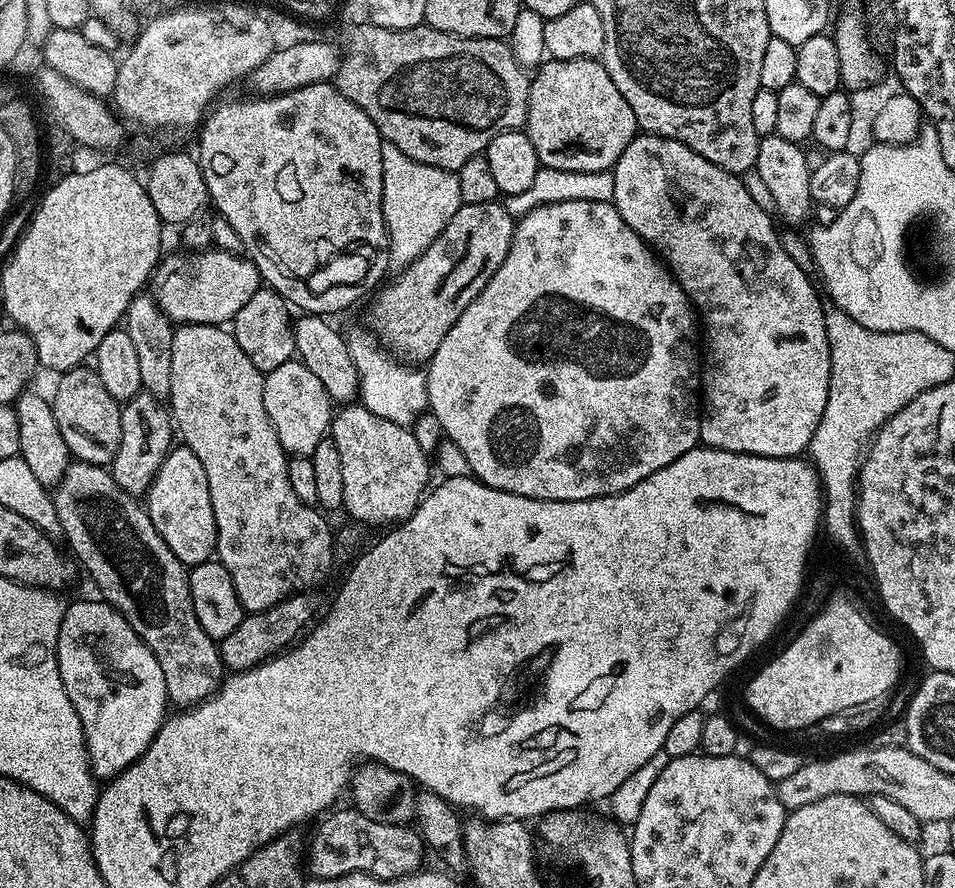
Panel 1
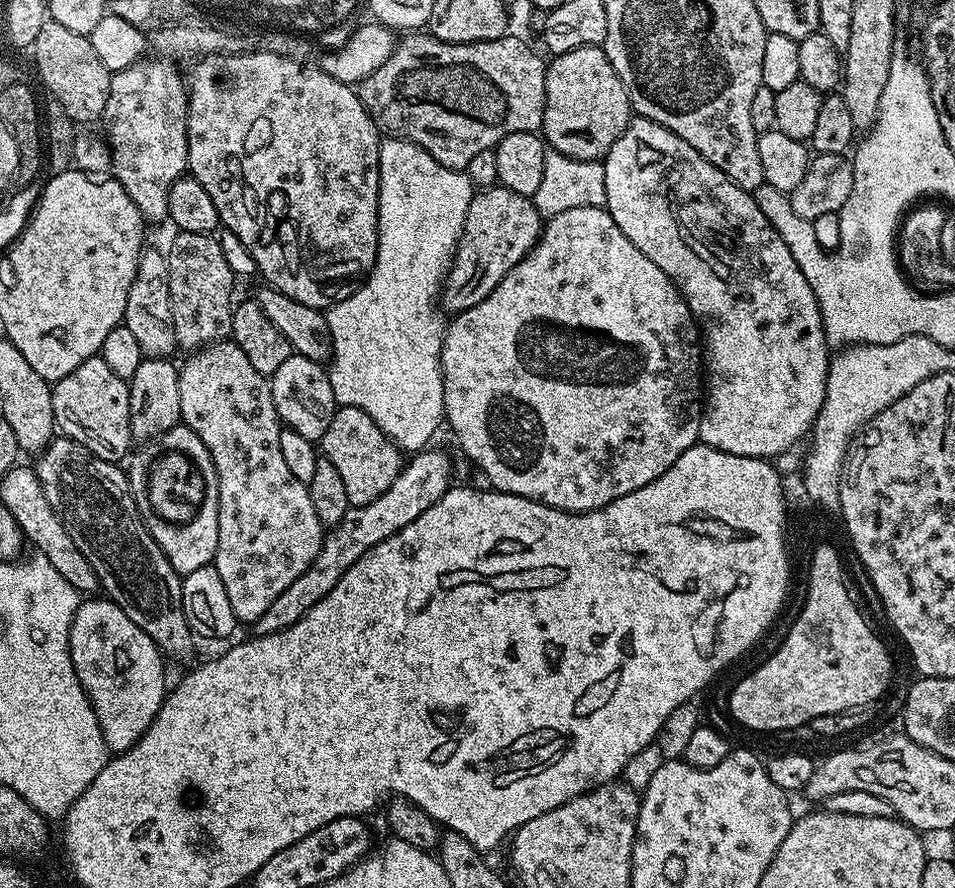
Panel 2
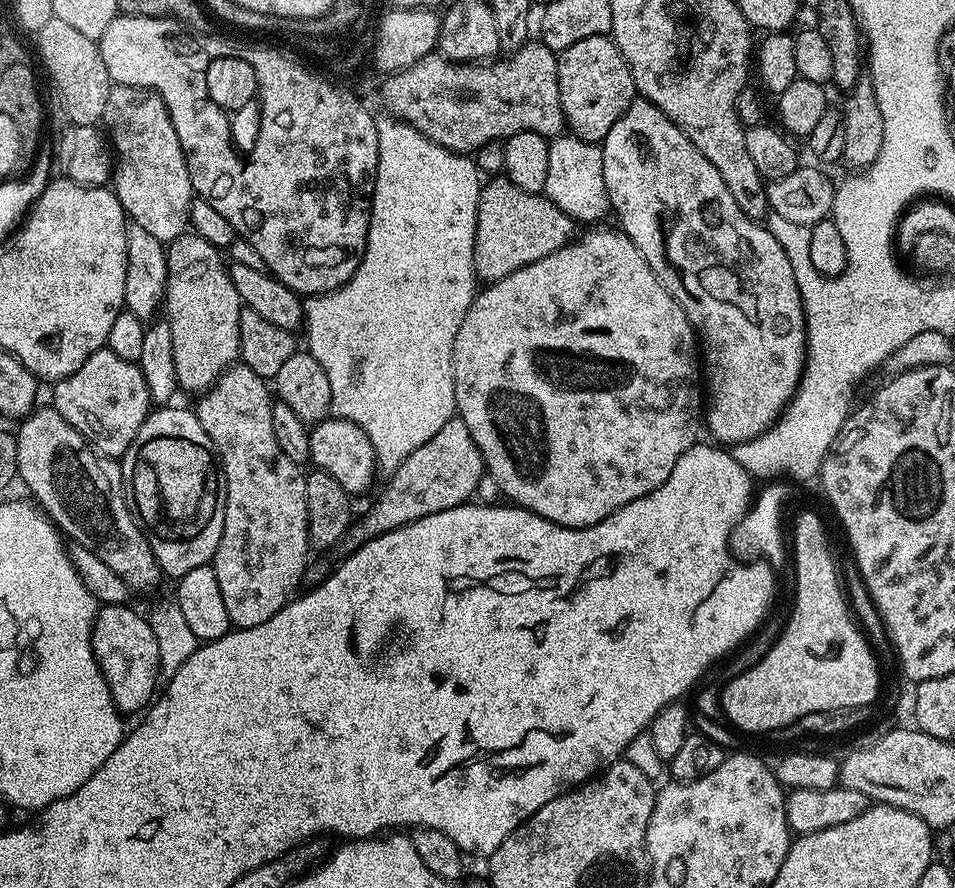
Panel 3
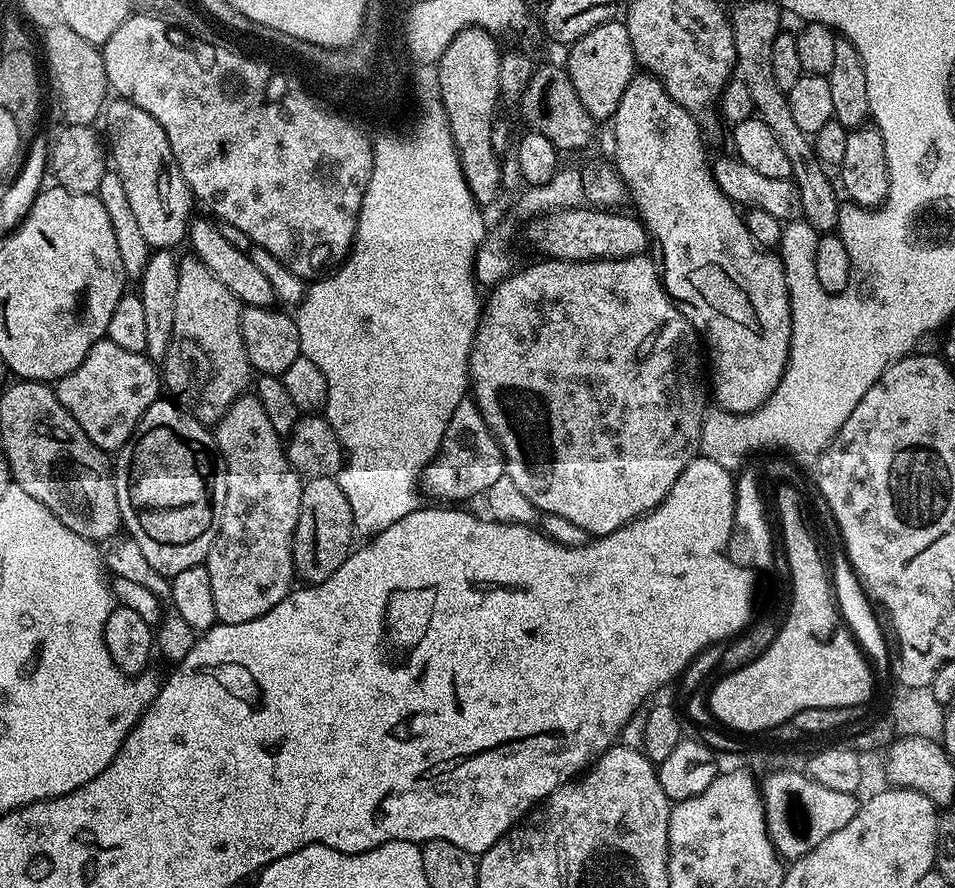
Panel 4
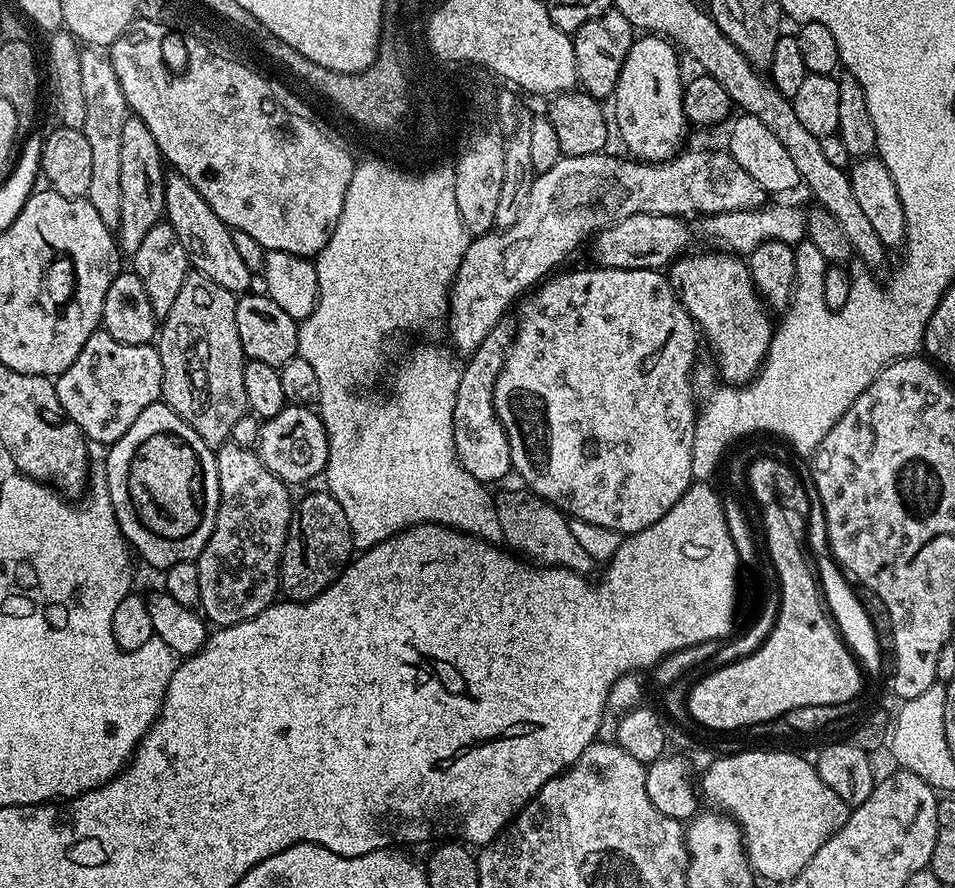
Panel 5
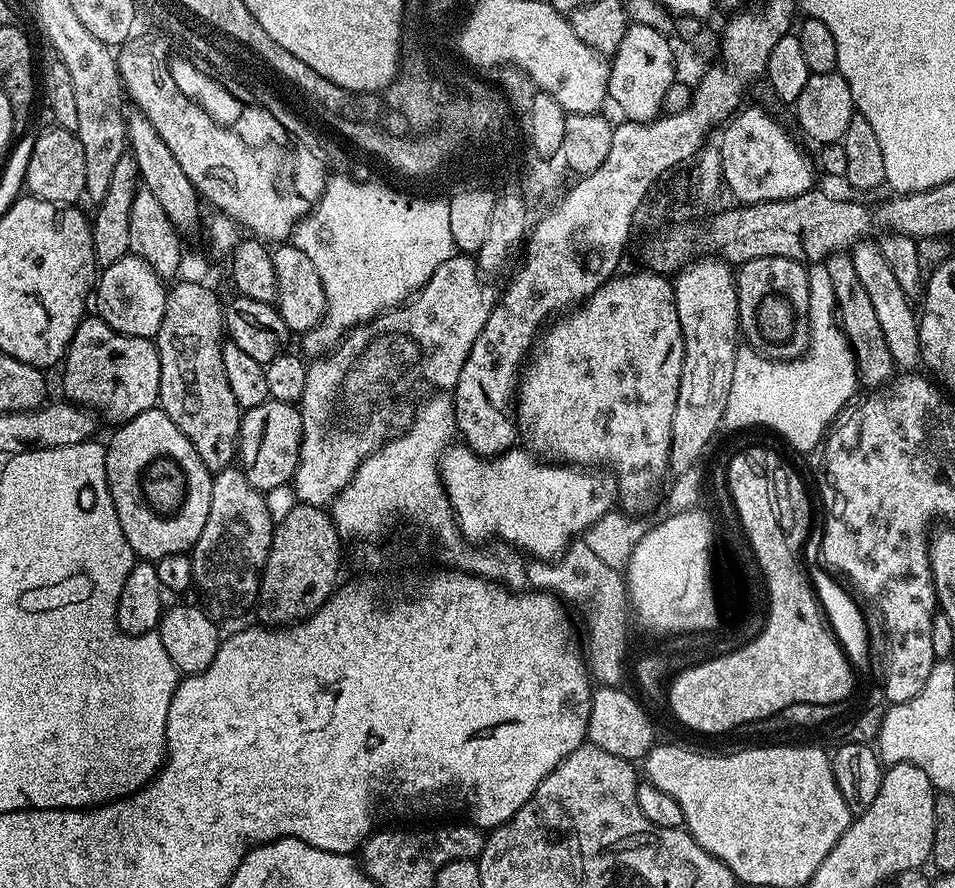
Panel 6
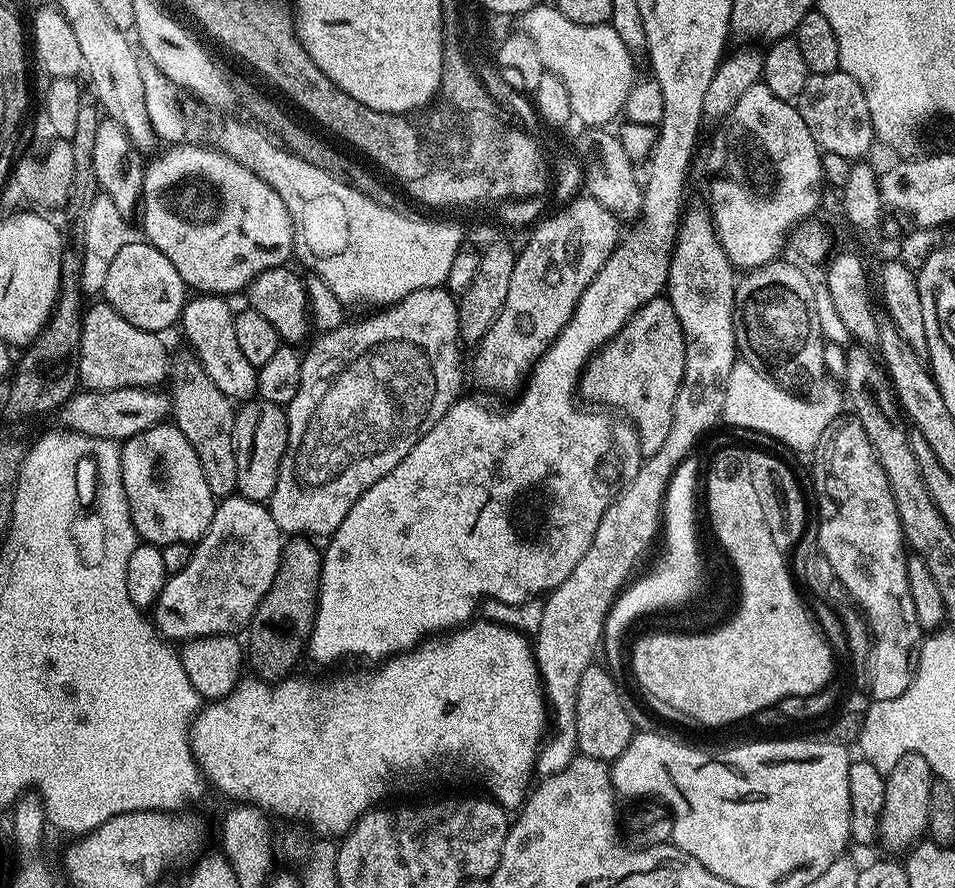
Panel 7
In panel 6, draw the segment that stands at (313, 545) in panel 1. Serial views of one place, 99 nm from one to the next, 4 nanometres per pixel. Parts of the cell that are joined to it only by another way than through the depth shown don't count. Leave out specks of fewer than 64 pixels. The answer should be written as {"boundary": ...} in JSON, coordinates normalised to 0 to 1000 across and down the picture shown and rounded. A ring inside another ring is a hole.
{"boundary":[[[250,526],[234,527],[222,538],[222,560],[220,561],[220,579],[216,579],[216,592],[212,592],[212,601],[207,601],[207,610],[199,619],[201,627],[201,652],[204,661],[214,666],[214,671],[226,685],[236,685],[239,689],[247,689],[250,685],[260,685],[269,679],[272,669],[272,648],[281,632],[285,618],[285,600],[287,581],[281,573],[282,560],[262,547],[258,534]]]}

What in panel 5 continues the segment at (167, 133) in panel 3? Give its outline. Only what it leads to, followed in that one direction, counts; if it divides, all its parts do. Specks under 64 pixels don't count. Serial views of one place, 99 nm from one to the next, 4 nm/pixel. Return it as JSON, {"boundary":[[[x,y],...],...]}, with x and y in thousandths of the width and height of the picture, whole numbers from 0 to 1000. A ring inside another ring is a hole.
{"boundary":[[[136,133],[128,142],[128,184],[125,204],[128,209],[128,241],[124,258],[124,278],[127,285],[137,286],[145,282],[149,268],[172,243],[172,200],[174,185],[161,160],[161,151],[153,146],[153,137]]]}

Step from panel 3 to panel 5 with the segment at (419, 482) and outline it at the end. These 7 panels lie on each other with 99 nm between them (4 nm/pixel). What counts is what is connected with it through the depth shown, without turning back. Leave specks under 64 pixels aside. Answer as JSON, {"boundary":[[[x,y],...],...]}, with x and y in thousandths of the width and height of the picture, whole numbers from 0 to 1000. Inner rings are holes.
{"boundary":[[[529,358],[505,381],[505,385],[489,402],[490,411],[487,409],[482,417],[482,429],[480,430],[480,444],[477,445],[477,456],[475,457],[475,502],[477,514],[482,523],[494,535],[496,541],[502,541],[508,547],[515,547],[518,541],[527,538],[531,532],[537,530],[536,517],[534,516],[534,498],[530,493],[530,484],[521,471],[515,454],[517,453],[517,430],[528,411],[530,394],[536,391],[536,380],[538,377],[538,365],[535,359]]]}

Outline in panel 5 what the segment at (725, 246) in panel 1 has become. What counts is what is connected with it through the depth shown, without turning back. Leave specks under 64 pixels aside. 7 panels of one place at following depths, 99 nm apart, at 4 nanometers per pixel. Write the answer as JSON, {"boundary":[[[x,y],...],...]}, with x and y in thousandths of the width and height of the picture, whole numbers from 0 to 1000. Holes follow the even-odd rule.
{"boundary":[[[674,38],[669,43],[663,44],[660,52],[660,61],[655,61],[655,70],[651,74],[651,79],[647,83],[647,92],[643,105],[643,114],[645,113],[645,135],[643,131],[643,144],[649,148],[649,158],[658,166],[657,175],[665,178],[670,182],[694,182],[711,172],[716,158],[716,140],[718,141],[718,132],[716,128],[716,95],[712,90],[712,68],[708,64],[709,55],[694,39],[691,38]],[[737,282],[730,288],[717,286],[707,294],[702,302],[704,325],[712,337],[712,343],[720,350],[726,365],[741,382],[743,391],[750,395],[748,409],[752,416],[755,429],[766,435],[779,435],[796,417],[800,404],[804,402],[804,391],[808,384],[810,360],[808,363],[805,348],[787,316],[787,307],[780,294],[774,287],[753,282]]]}

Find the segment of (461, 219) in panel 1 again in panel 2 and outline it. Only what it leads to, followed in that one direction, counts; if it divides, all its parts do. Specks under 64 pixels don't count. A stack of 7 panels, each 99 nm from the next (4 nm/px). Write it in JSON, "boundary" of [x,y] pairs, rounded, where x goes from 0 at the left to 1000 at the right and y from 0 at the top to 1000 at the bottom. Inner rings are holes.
{"boundary":[[[518,211],[499,215],[492,227],[492,236],[488,236],[486,262],[477,274],[477,285],[473,288],[473,301],[465,312],[463,342],[470,352],[481,354],[490,347],[499,347],[507,337],[530,313],[530,309],[565,271],[568,244],[560,234],[558,226],[547,218],[538,218],[533,212]]]}

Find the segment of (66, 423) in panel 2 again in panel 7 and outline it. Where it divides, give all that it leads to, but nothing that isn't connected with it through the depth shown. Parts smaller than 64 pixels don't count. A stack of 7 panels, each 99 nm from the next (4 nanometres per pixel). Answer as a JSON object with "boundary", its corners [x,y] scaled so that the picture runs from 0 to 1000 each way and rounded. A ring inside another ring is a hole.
{"boundary":[[[102,340],[88,352],[86,363],[86,381],[84,382],[84,432],[89,438],[97,441],[110,441],[111,439],[124,439],[125,437],[158,438],[168,427],[175,425],[176,396],[166,377],[162,374],[145,372],[145,367],[136,367],[128,354],[124,354],[115,343]]]}

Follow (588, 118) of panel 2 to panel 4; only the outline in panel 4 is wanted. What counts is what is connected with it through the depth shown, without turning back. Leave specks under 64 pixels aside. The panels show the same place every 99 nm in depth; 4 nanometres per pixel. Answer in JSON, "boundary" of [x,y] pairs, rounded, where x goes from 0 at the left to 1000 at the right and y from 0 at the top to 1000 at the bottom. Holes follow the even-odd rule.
{"boundary":[[[649,20],[637,23],[618,34],[618,38],[602,45],[594,59],[593,80],[609,119],[620,130],[621,136],[640,136],[641,130],[647,124],[647,115],[651,115],[655,97],[660,97],[663,86],[668,81],[657,26]]]}

